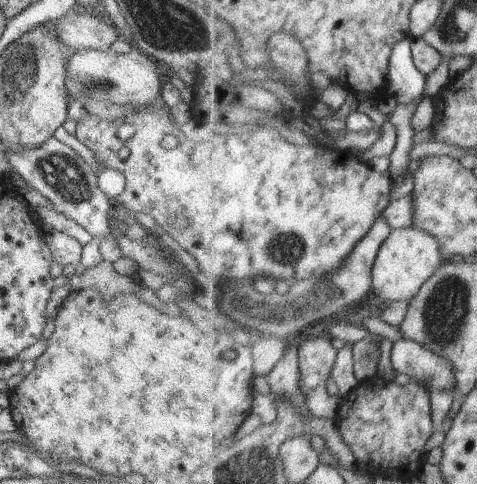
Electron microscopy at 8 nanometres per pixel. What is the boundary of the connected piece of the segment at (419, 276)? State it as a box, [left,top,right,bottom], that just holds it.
[372,227,442,301]

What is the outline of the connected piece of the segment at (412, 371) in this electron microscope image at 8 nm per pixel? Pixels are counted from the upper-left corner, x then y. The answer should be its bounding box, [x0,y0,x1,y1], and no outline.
[391,336,457,392]

